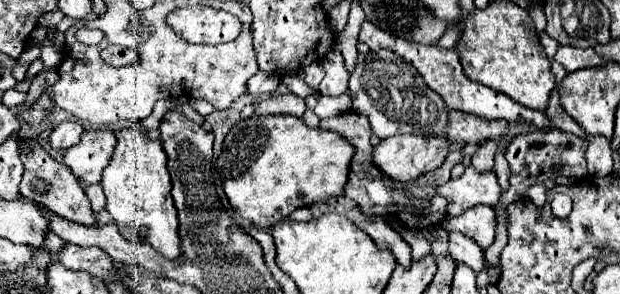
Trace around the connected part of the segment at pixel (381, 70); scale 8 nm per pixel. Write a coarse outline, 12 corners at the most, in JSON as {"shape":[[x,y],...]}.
{"shape":[[387,48],[357,56],[353,110],[381,140],[445,132],[447,108]]}

